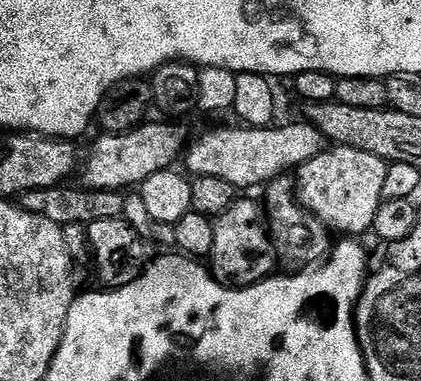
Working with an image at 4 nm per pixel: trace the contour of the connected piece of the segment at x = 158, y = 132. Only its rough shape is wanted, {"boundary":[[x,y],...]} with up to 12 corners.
{"boundary":[[172,121],[97,134],[83,186],[123,192],[177,166]]}

